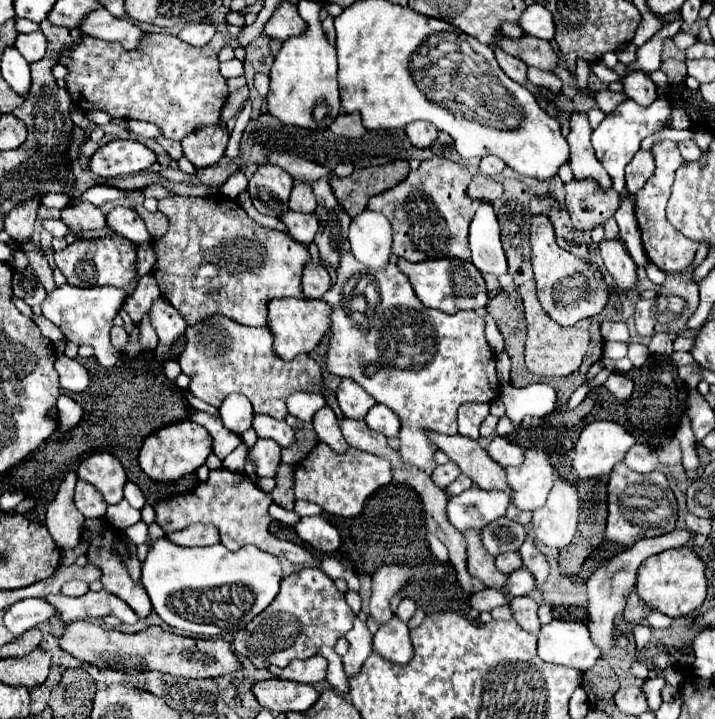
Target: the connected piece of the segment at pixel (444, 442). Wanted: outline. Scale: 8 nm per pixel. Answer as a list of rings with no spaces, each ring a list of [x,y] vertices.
[[[429,430],[427,434],[429,434],[429,440],[437,444],[437,448],[443,450],[461,468],[461,472],[467,474],[479,488],[503,490],[511,494],[507,478],[505,478],[505,470],[489,456],[487,450],[483,450],[477,444],[477,440],[461,436],[461,434],[445,436],[433,430]]]

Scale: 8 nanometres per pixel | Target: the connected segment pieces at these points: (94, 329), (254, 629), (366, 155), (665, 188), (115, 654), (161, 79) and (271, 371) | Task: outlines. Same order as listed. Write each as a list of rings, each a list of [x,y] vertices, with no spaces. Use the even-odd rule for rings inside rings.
[[[61,284],[55,290],[47,292],[47,298],[43,300],[41,308],[43,308],[43,316],[49,318],[57,328],[61,328],[61,332],[67,336],[69,342],[89,344],[95,350],[97,362],[109,368],[119,358],[119,350],[109,342],[109,330],[125,298],[127,294],[123,292],[123,288],[113,288],[113,286],[77,288],[71,284]]]
[[[303,568],[301,572],[289,574],[287,578],[281,580],[281,588],[279,588],[279,594],[275,596],[273,604],[269,604],[269,608],[265,608],[265,612],[261,612],[261,616],[257,616],[257,620],[251,620],[235,636],[233,648],[239,654],[247,656],[257,668],[267,668],[269,664],[285,666],[293,658],[311,658],[315,654],[321,654],[321,656],[325,656],[329,660],[327,682],[331,684],[331,688],[337,694],[349,694],[349,680],[347,680],[347,676],[343,672],[341,656],[335,652],[335,644],[351,626],[353,626],[353,610],[347,606],[345,596],[335,588],[333,580],[327,574],[323,574],[320,568]]]
[[[261,114],[259,118],[251,120],[247,124],[247,128],[243,130],[241,142],[239,142],[239,156],[235,160],[229,160],[227,156],[223,156],[217,164],[207,166],[207,168],[199,168],[195,170],[195,174],[187,174],[179,168],[165,168],[161,170],[161,176],[167,178],[173,184],[189,184],[189,186],[221,186],[227,182],[227,178],[231,174],[235,174],[237,170],[243,170],[247,164],[267,164],[269,154],[277,154],[277,152],[287,152],[287,154],[297,154],[301,158],[325,164],[329,168],[335,168],[341,162],[353,162],[357,168],[363,166],[377,166],[377,164],[387,164],[393,160],[411,160],[415,158],[415,148],[409,144],[407,136],[403,130],[383,130],[383,132],[367,132],[365,138],[361,140],[347,140],[347,138],[339,138],[335,136],[331,130],[303,130],[303,128],[293,128],[293,126],[285,126],[277,120],[273,120],[273,116],[269,114]]]
[[[671,140],[657,142],[657,144],[653,144],[651,150],[653,150],[653,156],[655,156],[655,174],[637,192],[635,216],[637,216],[637,222],[639,222],[639,230],[641,230],[641,238],[643,238],[647,258],[657,268],[661,268],[663,272],[679,272],[693,262],[695,252],[697,252],[697,244],[685,240],[685,236],[681,236],[681,232],[677,232],[669,224],[669,220],[665,218],[665,206],[667,206],[669,192],[671,192],[671,186],[673,186],[673,176],[685,160],[681,158],[681,154],[677,150],[677,142],[671,142]]]
[[[73,622],[63,630],[59,644],[65,652],[75,658],[89,662],[99,668],[113,668],[129,674],[143,670],[157,670],[183,678],[217,678],[223,674],[237,672],[241,668],[239,658],[233,654],[229,642],[223,638],[185,638],[173,632],[167,632],[159,626],[149,626],[139,634],[123,634],[119,630],[107,630],[93,622]]]
[[[221,32],[201,48],[193,48],[177,36],[149,34],[137,52],[127,52],[117,42],[87,36],[81,44],[63,54],[61,64],[69,70],[67,90],[83,110],[95,108],[109,112],[113,118],[147,120],[159,126],[165,138],[181,140],[201,124],[217,124],[219,116],[226,123],[248,99],[246,85],[229,94],[227,80],[219,72],[219,60],[235,57],[231,47],[223,48],[229,44],[231,40]]]
[[[213,316],[203,324],[187,328],[187,344],[179,356],[179,364],[181,370],[191,378],[191,394],[195,394],[199,400],[219,408],[229,394],[241,392],[251,400],[257,414],[267,414],[277,420],[285,420],[287,416],[287,396],[293,392],[311,390],[311,382],[323,380],[321,366],[309,354],[299,354],[289,362],[277,358],[273,352],[273,334],[269,328],[241,326],[223,316]],[[213,334],[219,344],[211,342]]]

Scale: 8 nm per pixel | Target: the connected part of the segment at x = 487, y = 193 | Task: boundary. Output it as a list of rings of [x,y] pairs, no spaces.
[[[483,174],[473,176],[473,180],[471,180],[471,184],[469,184],[469,190],[467,190],[467,196],[469,196],[469,198],[481,200],[481,202],[493,202],[493,200],[497,200],[501,194],[503,194],[503,186],[501,186],[497,180],[487,178],[487,176],[483,176]]]

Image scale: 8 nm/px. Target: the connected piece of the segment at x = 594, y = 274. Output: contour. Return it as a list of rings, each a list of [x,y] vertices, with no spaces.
[[[543,214],[531,218],[531,266],[537,282],[537,296],[543,310],[561,326],[573,326],[583,318],[599,314],[607,300],[609,290],[597,266],[579,260],[555,242],[551,220]]]

